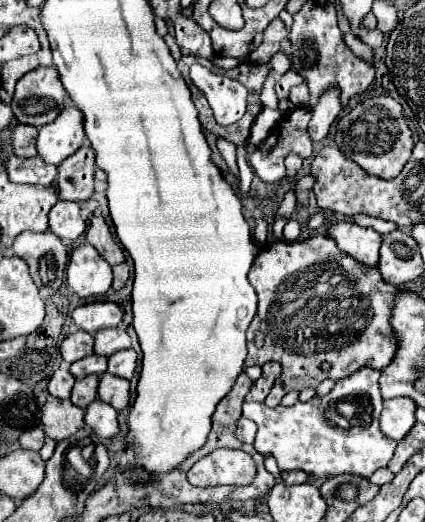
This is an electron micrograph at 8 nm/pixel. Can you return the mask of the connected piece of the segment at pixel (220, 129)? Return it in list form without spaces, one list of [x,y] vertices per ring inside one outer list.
[[[248,104],[248,114],[242,116],[242,120],[230,124],[230,126],[220,126],[214,118],[208,120],[206,128],[214,134],[214,136],[220,136],[220,138],[226,138],[234,144],[240,144],[240,142],[248,142],[248,136],[250,136],[250,126],[254,122],[254,118],[258,116],[258,112],[252,112],[250,104]]]

